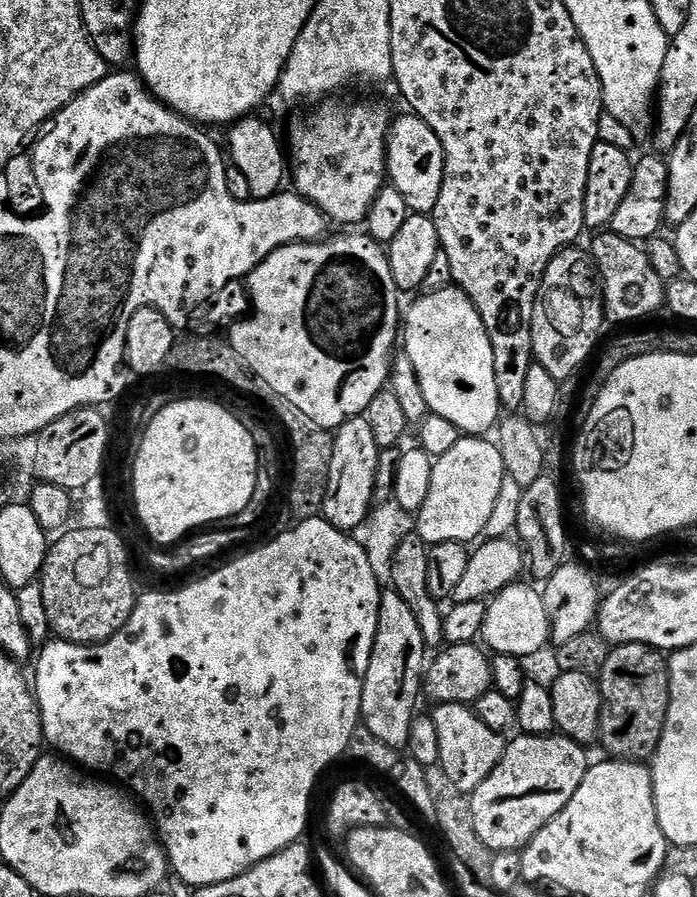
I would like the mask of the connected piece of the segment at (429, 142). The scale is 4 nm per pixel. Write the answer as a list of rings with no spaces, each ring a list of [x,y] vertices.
[[[415,114],[397,115],[388,133],[388,174],[391,187],[406,198],[406,206],[412,214],[430,214],[438,206],[438,194],[442,194],[444,181],[444,151],[442,142],[426,122]]]

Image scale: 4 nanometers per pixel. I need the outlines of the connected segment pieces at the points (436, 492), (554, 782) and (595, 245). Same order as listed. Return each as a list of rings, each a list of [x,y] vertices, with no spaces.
[[[461,435],[458,442],[447,454],[435,457],[432,473],[430,474],[430,494],[426,494],[426,502],[422,502],[422,510],[415,517],[415,535],[424,539],[425,544],[441,544],[442,542],[458,542],[468,544],[472,540],[479,541],[484,535],[486,524],[497,505],[498,494],[501,493],[502,482],[506,473],[502,454],[495,443],[488,438]]]
[[[563,734],[551,736],[517,735],[517,740],[507,741],[504,757],[494,766],[490,778],[482,782],[475,792],[471,793],[470,803],[474,814],[474,830],[478,830],[478,838],[494,854],[501,852],[520,852],[574,798],[574,790],[582,786],[582,778],[589,770],[590,759],[586,753],[585,745],[574,742]]]
[[[611,230],[601,231],[592,240],[590,245],[590,255],[596,261],[598,275],[602,281],[604,289],[604,306],[606,316],[609,321],[617,320],[620,326],[628,326],[631,320],[640,320],[643,316],[648,316],[651,312],[656,312],[659,308],[663,309],[666,304],[666,284],[658,278],[654,266],[650,266],[650,258],[647,251],[639,243],[632,243],[624,237]]]

